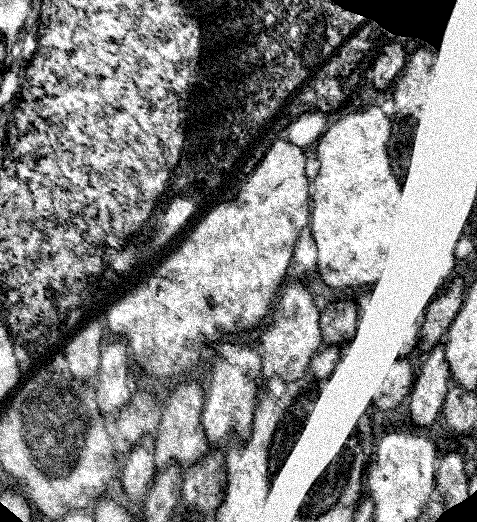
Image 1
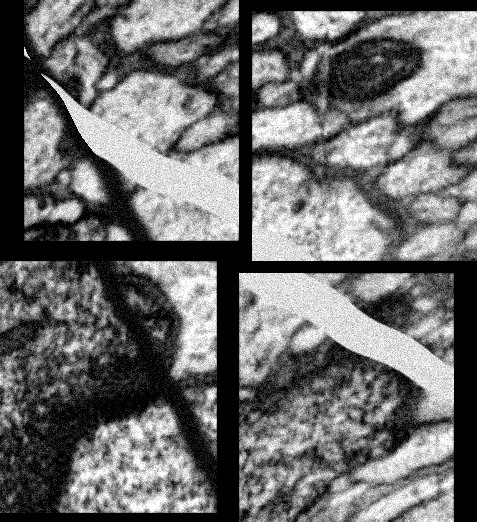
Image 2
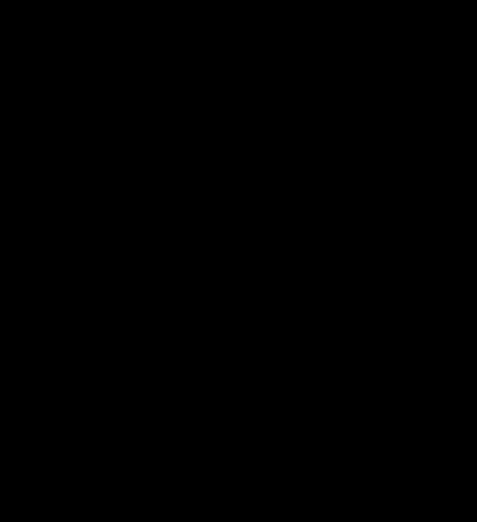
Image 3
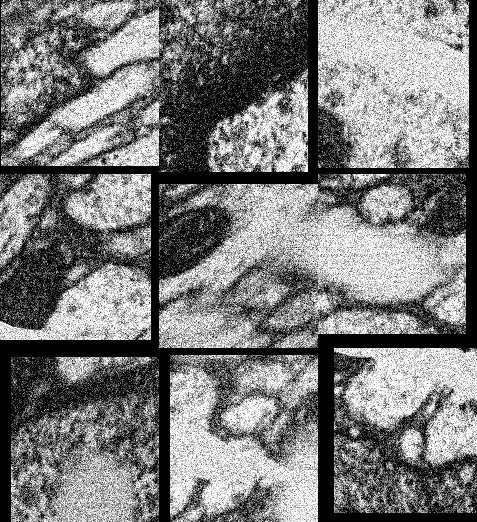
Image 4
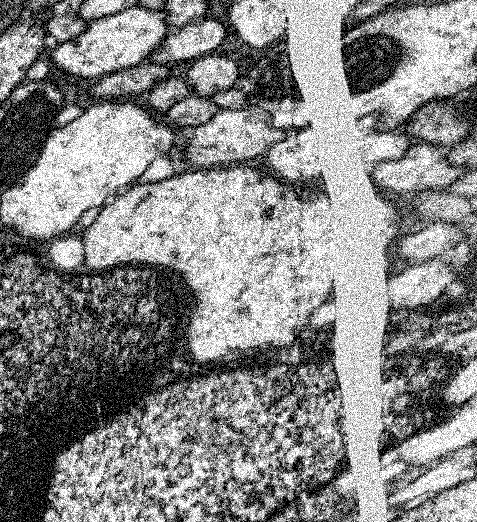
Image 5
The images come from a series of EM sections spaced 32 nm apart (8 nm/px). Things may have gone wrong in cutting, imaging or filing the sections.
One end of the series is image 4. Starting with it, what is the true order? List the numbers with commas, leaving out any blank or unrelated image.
4, 5, 1, 2

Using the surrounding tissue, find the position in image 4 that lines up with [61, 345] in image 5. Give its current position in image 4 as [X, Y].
[221, 16]

